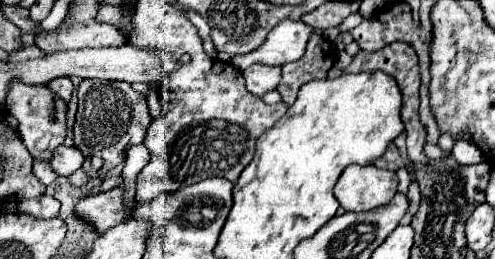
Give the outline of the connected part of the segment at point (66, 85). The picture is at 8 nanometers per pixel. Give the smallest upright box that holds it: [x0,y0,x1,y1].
[48,77,72,101]

